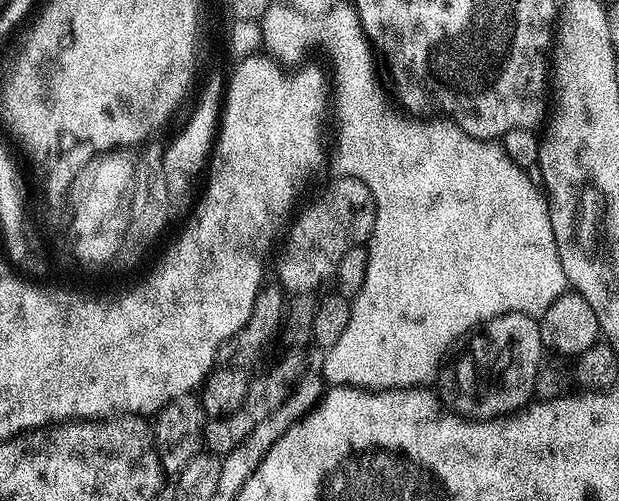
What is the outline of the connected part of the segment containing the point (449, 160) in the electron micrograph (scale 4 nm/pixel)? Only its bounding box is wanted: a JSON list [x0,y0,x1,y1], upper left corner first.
[260,2,569,390]

